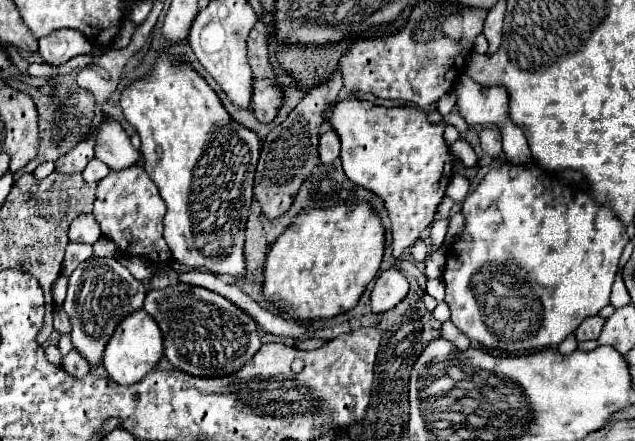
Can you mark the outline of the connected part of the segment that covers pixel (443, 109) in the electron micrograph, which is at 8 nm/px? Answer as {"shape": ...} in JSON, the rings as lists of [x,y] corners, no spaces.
{"shape":[[[453,93],[443,95],[436,103],[437,111],[442,116],[449,114],[456,106],[456,96]]]}

